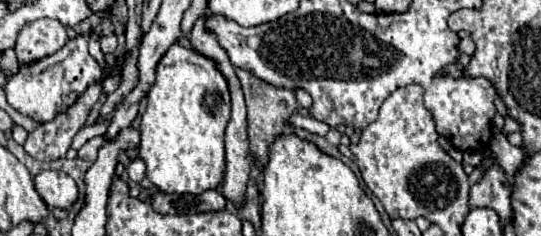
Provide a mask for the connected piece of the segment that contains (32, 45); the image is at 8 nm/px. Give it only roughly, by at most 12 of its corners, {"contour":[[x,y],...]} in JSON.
{"contour":[[40,19],[22,29],[16,55],[22,65],[60,51],[66,27]]}

